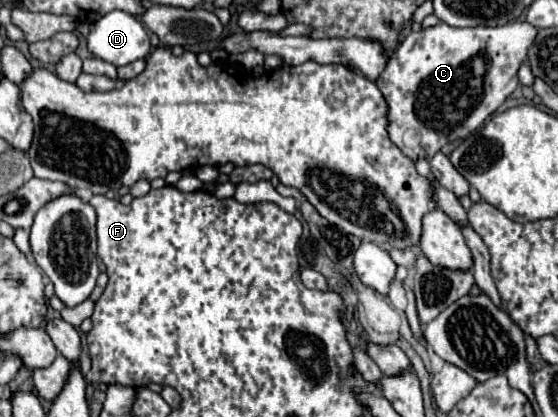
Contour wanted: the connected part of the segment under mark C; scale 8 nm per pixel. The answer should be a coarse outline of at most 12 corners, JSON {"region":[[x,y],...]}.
{"region":[[527,21],[409,33],[375,81],[413,161],[519,85]]}

